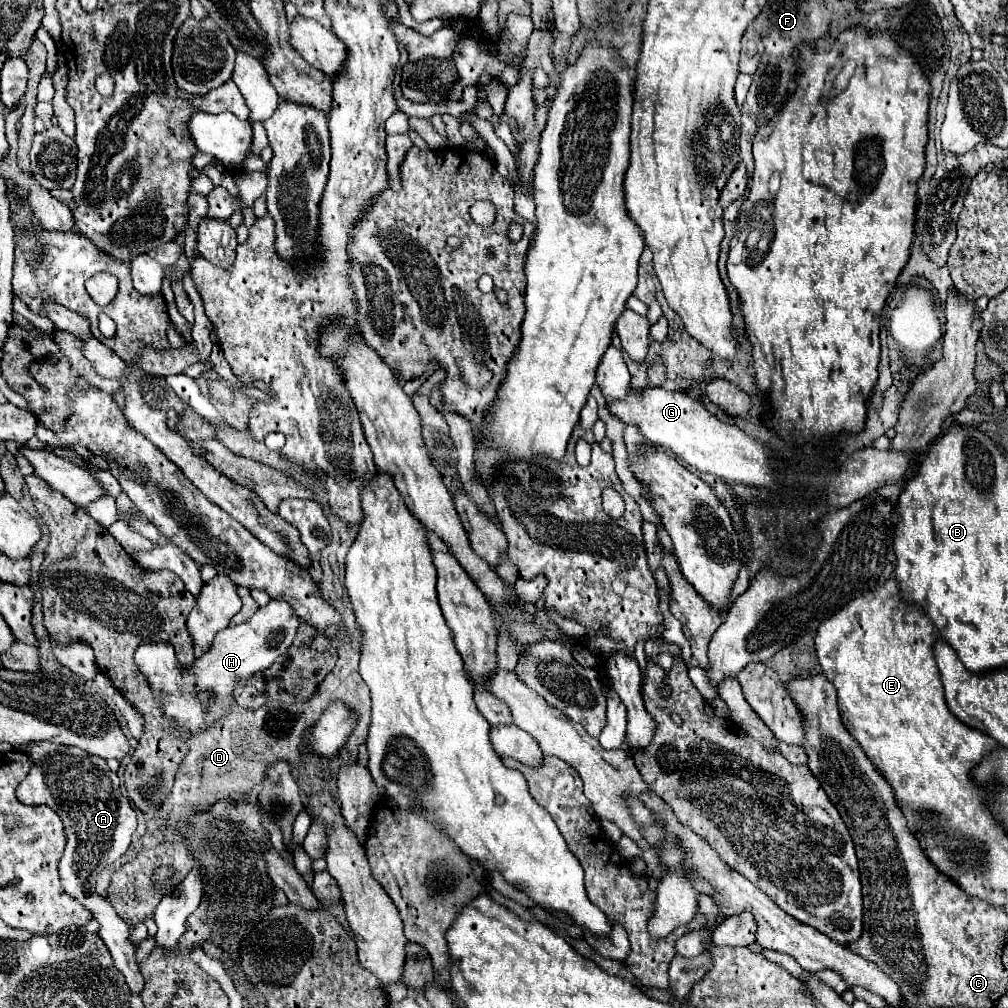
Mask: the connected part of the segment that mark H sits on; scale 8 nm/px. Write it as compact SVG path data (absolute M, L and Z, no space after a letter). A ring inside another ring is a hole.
M270 600L264 608L258 608L248 622L218 632L210 650L188 666L178 662L176 652L168 642L140 644L134 652L134 662L144 674L162 714L168 720L174 720L174 732L188 732L194 736L230 714L236 686L252 678L256 672L270 668L274 660L290 648L298 626L298 616L284 600ZM202 692L210 694L208 708L202 704Z

